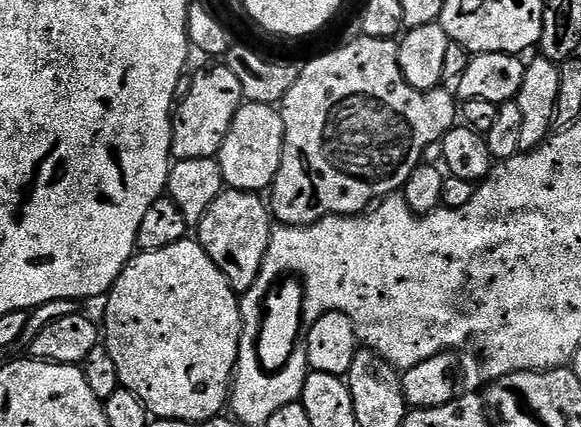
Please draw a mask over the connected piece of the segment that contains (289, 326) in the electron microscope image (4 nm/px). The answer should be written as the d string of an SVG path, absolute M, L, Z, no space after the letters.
M288 267L287 273L272 275L268 287L264 287L264 295L260 295L260 319L256 319L256 369L260 368L260 375L267 375L268 379L276 379L276 375L284 375L284 371L292 371L292 359L296 359L296 351L306 347L306 337L316 320L308 319L306 314L306 281L302 273L292 271Z

